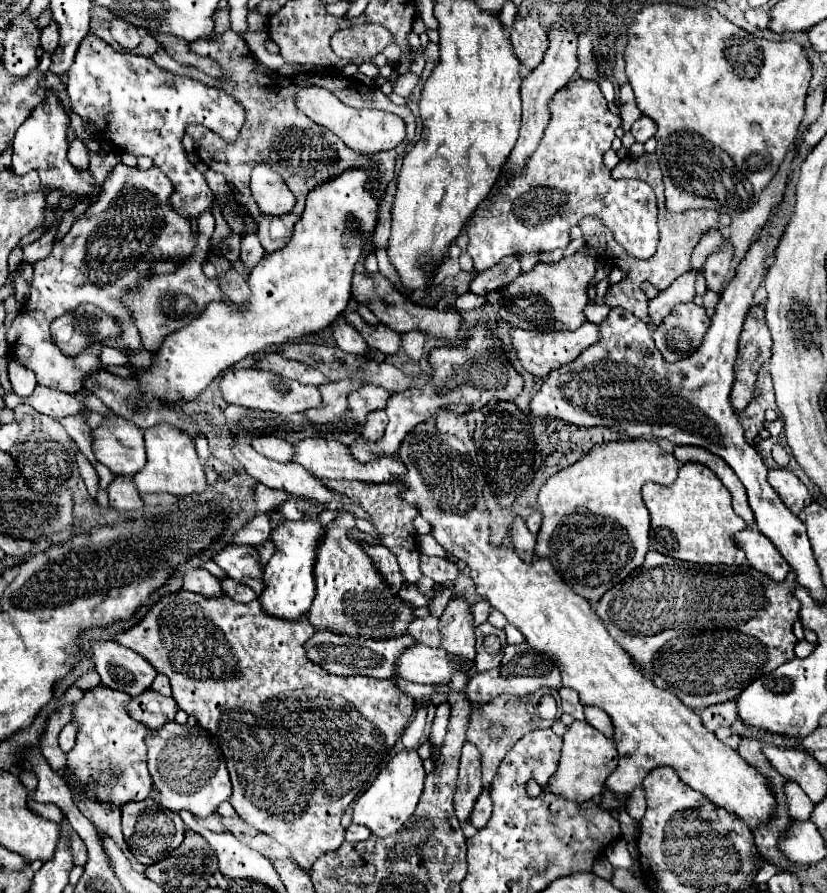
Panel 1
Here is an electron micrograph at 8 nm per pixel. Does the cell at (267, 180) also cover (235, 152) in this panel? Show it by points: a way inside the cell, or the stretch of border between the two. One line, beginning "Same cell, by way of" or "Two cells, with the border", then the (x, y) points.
Two cells, with the border (292, 193), (283, 177), (279, 176), (279, 173), (275, 172), (275, 169), (271, 168), (271, 165), (266, 162), (257, 164), (251, 170), (249, 184)

